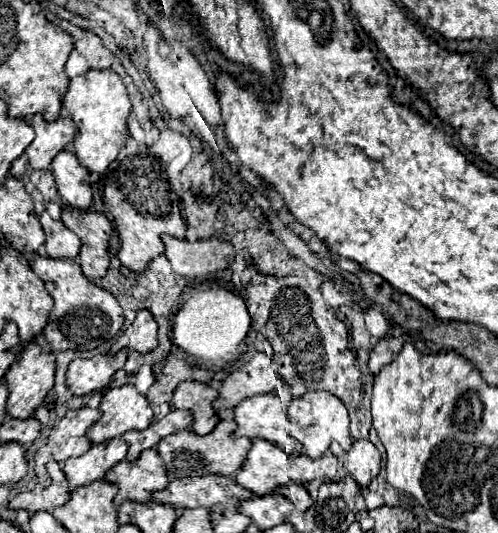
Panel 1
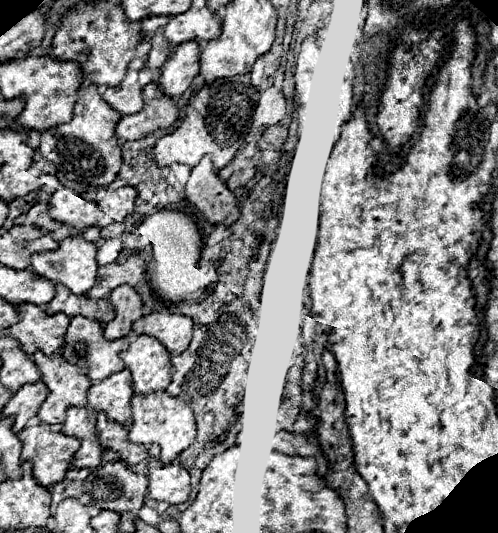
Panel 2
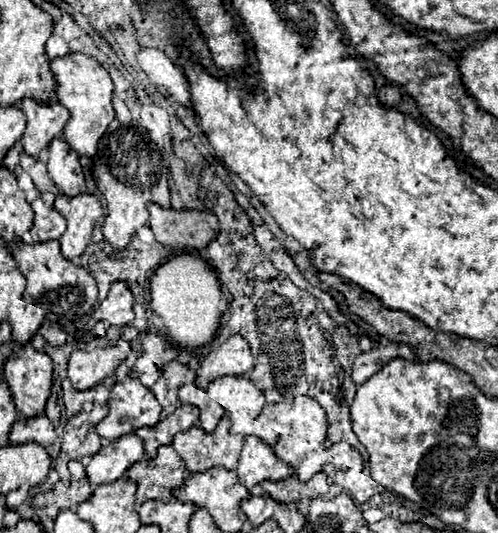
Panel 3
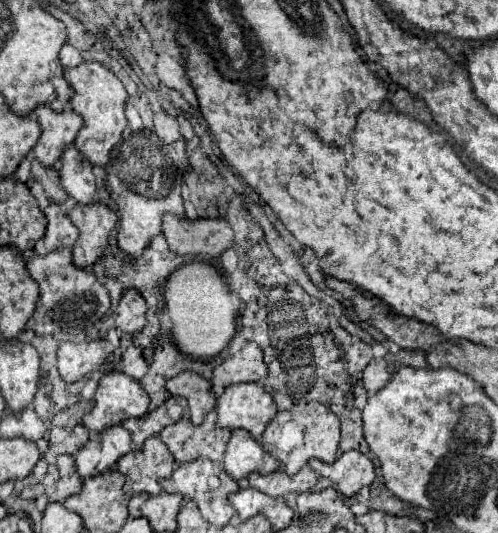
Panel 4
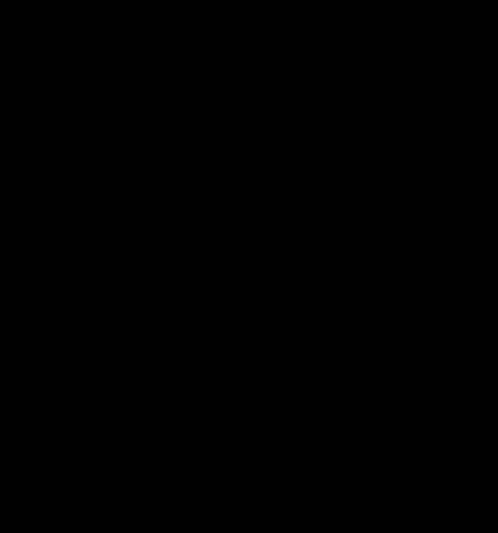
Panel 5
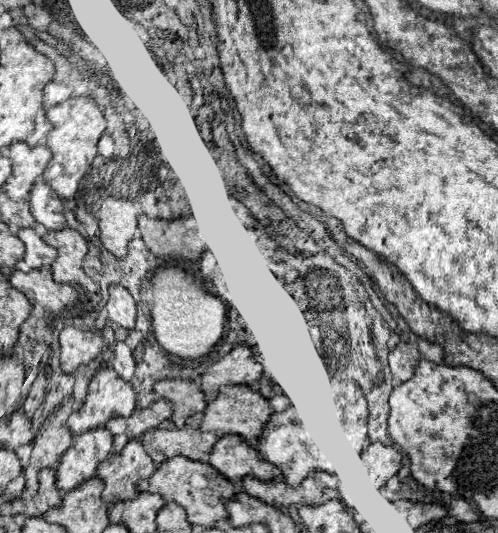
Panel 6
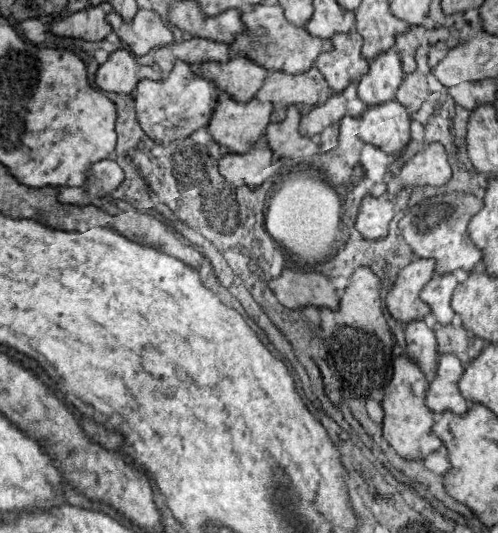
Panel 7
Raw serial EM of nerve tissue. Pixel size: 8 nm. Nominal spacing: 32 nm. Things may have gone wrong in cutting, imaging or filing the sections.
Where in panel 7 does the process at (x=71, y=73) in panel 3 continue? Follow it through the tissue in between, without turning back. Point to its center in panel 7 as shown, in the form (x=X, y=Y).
(x=407, y=425)

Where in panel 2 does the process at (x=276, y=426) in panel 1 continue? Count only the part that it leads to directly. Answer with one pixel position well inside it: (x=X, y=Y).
(x=148, y=361)

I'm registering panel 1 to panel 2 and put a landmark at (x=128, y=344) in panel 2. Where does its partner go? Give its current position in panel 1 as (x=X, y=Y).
(x=232, y=423)

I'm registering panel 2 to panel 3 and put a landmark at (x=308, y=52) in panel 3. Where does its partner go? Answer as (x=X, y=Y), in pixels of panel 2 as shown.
(x=452, y=177)

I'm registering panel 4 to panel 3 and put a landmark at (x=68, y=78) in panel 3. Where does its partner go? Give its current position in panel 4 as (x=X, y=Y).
(x=80, y=86)

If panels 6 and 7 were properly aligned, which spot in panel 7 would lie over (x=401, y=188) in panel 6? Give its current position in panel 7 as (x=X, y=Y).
(x=134, y=311)

